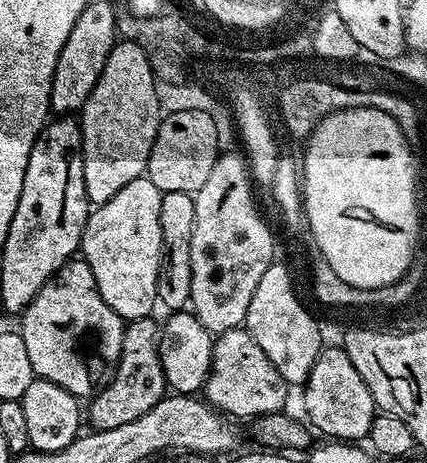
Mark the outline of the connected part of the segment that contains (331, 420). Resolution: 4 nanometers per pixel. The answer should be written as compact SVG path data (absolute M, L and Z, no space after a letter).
M327 347L320 352L301 392L303 409L308 417L306 420L316 434L324 433L327 436L324 438L344 443L362 442L362 437L364 440L370 434L371 424L377 416L375 400L369 387L365 387L365 379L361 379L357 367L353 367L349 355L342 347Z

